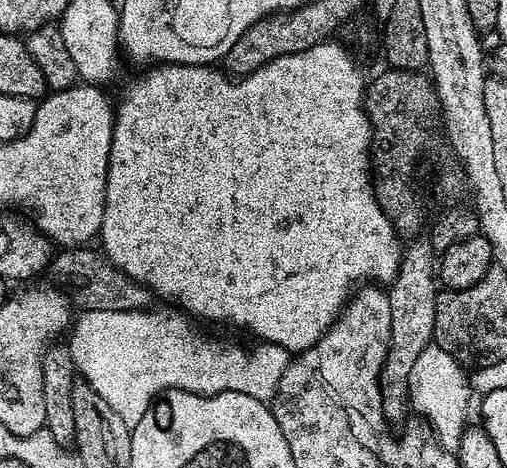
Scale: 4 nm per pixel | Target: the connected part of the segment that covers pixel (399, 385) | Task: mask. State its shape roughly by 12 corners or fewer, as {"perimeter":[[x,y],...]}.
{"perimeter":[[404,249],[389,284],[390,348],[379,371],[393,430],[411,414],[409,378],[434,341],[437,258]]}

